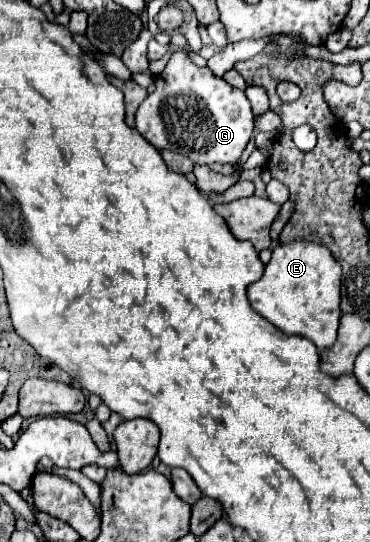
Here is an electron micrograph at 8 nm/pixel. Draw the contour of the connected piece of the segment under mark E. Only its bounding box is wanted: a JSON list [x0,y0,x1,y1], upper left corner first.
[248,244,342,352]

